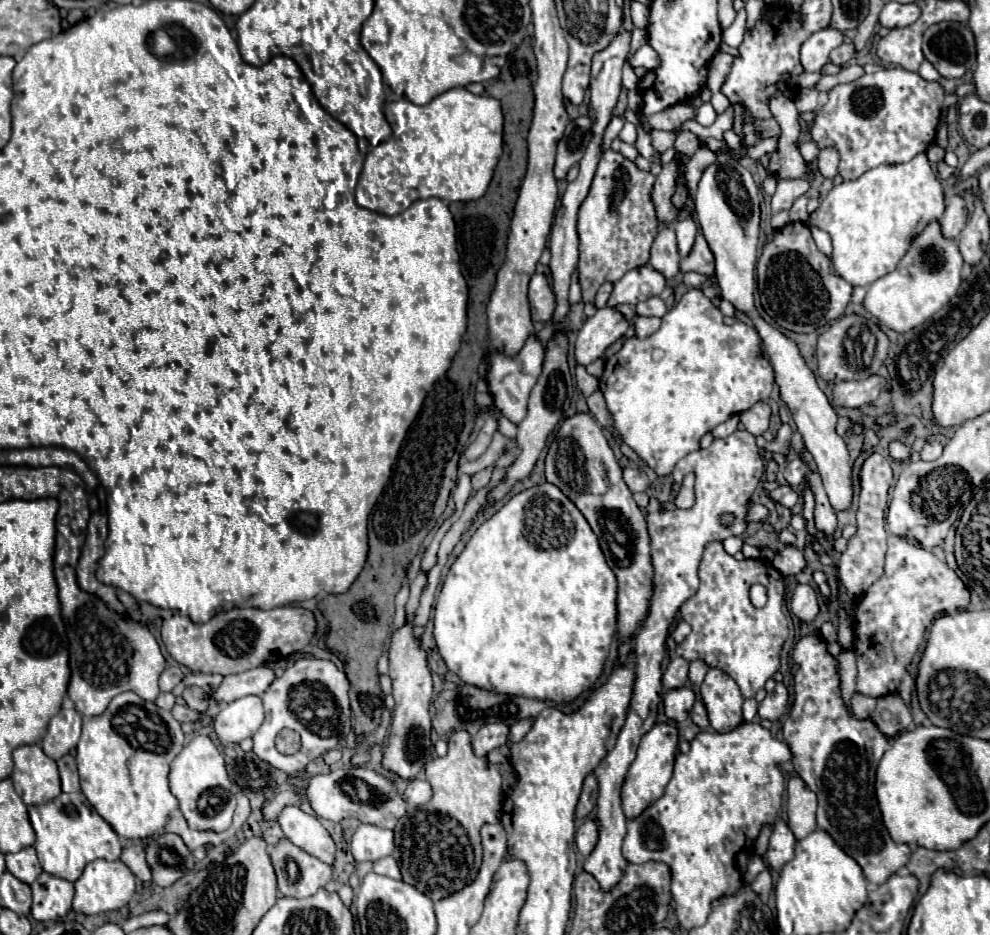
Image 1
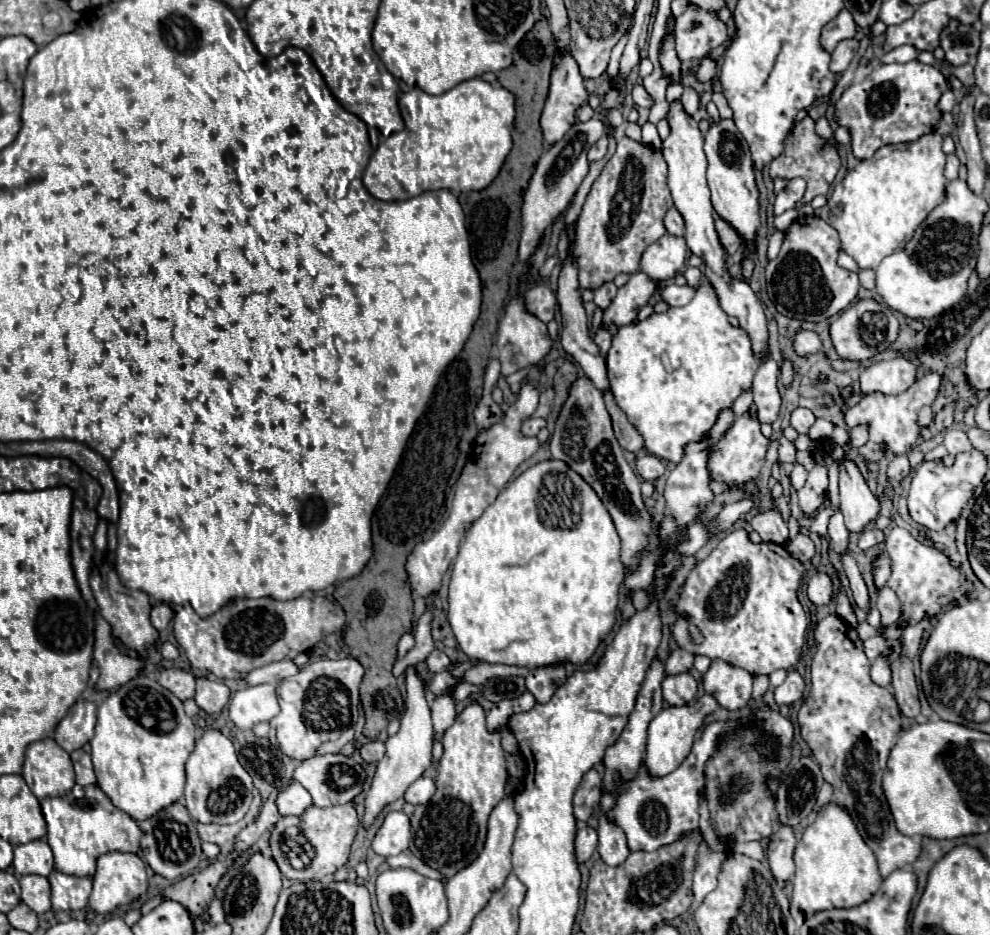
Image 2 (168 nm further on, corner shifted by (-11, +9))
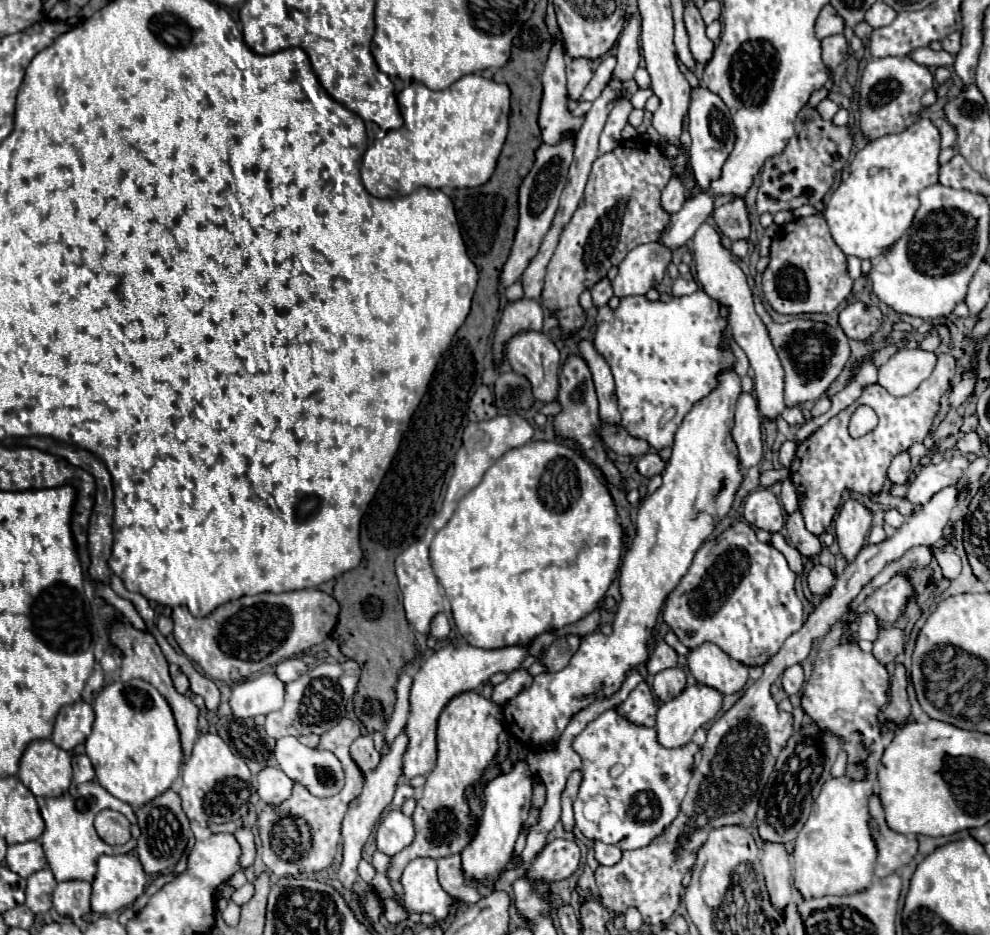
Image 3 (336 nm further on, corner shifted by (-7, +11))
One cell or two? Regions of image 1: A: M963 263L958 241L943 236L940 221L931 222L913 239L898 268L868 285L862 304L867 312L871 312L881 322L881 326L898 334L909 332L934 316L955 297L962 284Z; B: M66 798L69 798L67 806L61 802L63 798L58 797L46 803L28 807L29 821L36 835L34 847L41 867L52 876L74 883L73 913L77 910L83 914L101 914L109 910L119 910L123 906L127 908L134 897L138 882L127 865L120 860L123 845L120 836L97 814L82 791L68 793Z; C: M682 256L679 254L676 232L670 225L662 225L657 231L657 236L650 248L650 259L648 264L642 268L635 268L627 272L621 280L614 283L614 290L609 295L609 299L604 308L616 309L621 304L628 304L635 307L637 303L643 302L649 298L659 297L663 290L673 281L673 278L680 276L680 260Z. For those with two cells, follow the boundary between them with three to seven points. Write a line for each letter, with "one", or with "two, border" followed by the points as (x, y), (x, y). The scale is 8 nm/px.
A: one
B: two, border (119, 860), (93, 859), (82, 870), (75, 882)
C: two, border (647, 264), (659, 272), (670, 282)

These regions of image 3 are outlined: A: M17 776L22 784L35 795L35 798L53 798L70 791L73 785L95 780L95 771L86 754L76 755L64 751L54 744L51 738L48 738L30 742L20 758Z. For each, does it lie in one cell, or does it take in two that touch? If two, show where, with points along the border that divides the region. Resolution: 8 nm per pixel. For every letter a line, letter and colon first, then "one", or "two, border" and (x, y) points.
A: two, border (71, 752), (72, 769), (72, 785)

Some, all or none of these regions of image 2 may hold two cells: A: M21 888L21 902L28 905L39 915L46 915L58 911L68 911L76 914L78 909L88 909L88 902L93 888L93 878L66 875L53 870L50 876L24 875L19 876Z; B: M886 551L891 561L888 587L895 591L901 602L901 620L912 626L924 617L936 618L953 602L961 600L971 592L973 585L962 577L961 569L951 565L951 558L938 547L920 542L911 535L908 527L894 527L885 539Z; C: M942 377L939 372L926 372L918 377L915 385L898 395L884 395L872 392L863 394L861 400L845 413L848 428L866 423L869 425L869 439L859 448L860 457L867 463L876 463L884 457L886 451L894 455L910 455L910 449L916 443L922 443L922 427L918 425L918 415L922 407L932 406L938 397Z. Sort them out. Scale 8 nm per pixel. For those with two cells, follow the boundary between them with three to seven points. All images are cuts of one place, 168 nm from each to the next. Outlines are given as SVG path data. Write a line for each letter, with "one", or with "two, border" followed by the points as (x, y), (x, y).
A: two, border (47, 876), (50, 886), (50, 909), (52, 912)
B: one
C: one

